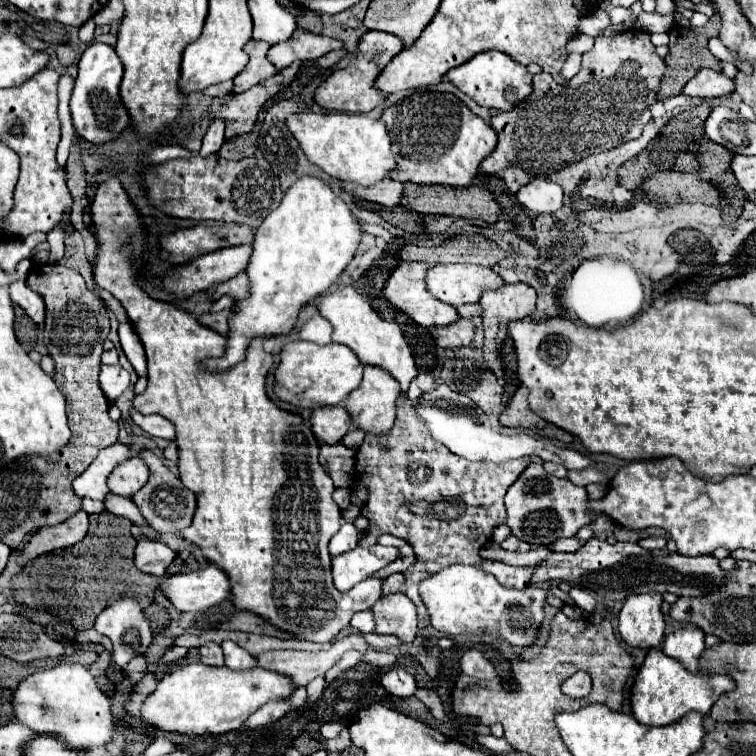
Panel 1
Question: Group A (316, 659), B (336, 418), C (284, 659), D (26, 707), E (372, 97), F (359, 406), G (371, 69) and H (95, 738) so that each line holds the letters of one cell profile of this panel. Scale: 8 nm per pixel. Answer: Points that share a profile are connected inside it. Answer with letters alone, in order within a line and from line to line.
A C
B
D H
E G
F

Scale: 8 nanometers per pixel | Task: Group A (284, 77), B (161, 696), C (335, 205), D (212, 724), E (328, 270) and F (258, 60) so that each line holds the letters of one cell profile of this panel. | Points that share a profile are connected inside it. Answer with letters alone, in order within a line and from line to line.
A
B D
C E
F

